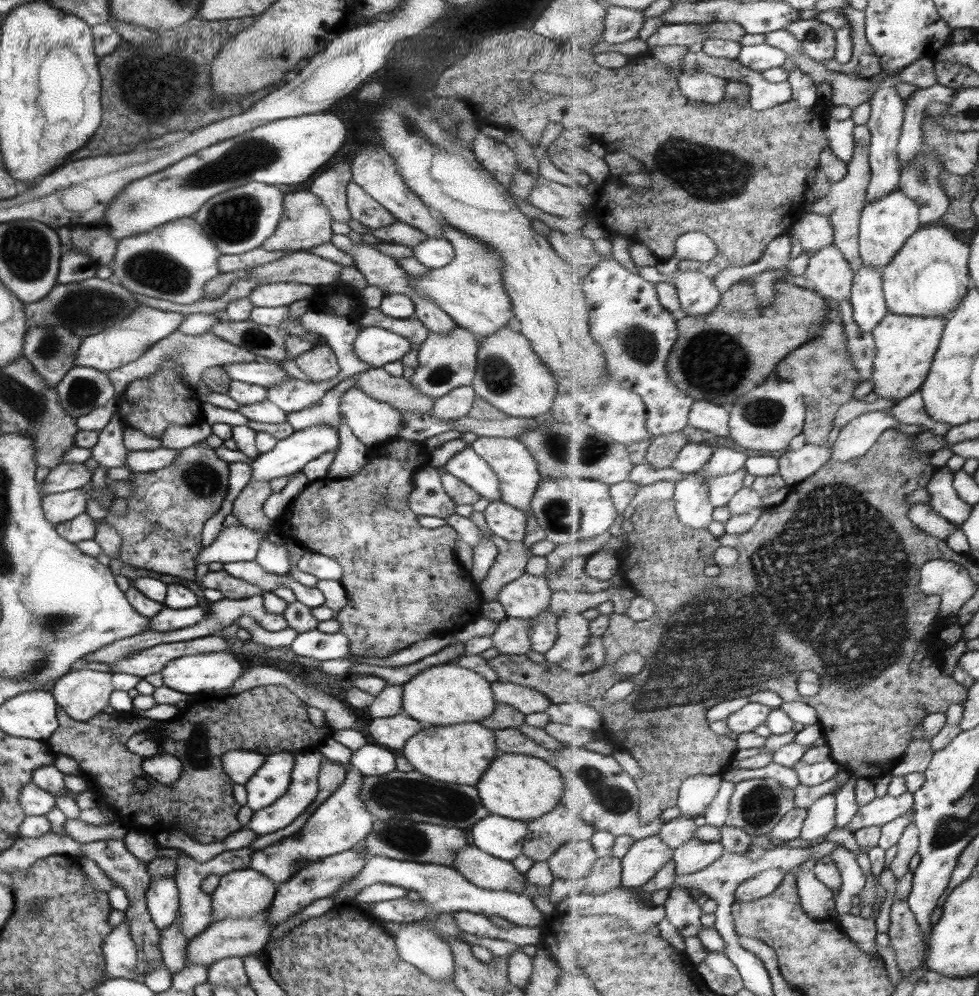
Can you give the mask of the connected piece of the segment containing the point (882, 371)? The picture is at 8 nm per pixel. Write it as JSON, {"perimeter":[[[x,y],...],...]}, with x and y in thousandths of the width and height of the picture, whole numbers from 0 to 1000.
{"perimeter":[[[906,314],[891,332],[895,341],[896,355],[890,381],[893,384],[893,394],[899,400],[909,400],[918,405],[942,390],[950,377],[968,319]]]}

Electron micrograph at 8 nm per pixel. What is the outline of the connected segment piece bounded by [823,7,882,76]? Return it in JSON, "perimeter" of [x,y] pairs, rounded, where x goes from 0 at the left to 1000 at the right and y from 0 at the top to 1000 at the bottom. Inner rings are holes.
{"perimeter":[[[867,7],[864,10],[868,25],[870,26],[870,37],[872,42],[872,53],[870,59],[864,64],[854,64],[844,60],[841,64],[853,72],[875,75],[895,76],[900,75],[900,59],[894,54],[892,47],[885,37],[885,11]]]}

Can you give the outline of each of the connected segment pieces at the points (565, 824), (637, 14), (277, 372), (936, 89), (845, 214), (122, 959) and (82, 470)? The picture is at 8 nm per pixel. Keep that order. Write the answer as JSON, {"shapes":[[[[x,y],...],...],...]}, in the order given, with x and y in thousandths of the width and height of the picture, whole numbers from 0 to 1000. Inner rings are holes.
{"shapes":[[[[572,806],[559,817],[537,825],[532,857],[543,865],[558,864],[577,844],[604,843],[610,835],[593,821],[591,813],[577,813]]],[[[621,5],[619,31],[616,39],[622,44],[634,44],[634,42],[653,38],[653,30],[657,28],[659,19],[659,11]]],[[[263,360],[251,364],[231,365],[227,370],[235,382],[273,390],[295,379],[286,369],[287,362]]],[[[957,84],[949,88],[937,88],[934,94],[926,99],[925,111],[923,114],[923,127],[920,141],[916,147],[918,164],[926,168],[943,149],[943,139],[945,139],[944,122],[946,108],[951,102],[967,103],[971,102],[979,90]]],[[[873,147],[873,156],[871,156],[871,162],[866,166],[865,176],[848,187],[845,198],[836,200],[826,209],[827,214],[847,216],[847,219],[850,219],[853,228],[852,244],[869,264],[869,270],[873,275],[883,265],[878,256],[878,221],[885,207],[886,191],[888,191],[890,180],[889,147]]],[[[126,924],[114,932],[104,948],[107,965],[106,982],[128,982],[132,984],[144,984],[139,979],[140,957],[138,947],[130,934]]],[[[60,465],[54,469],[43,486],[39,486],[42,498],[79,492],[91,487],[94,474],[86,465]]]]}

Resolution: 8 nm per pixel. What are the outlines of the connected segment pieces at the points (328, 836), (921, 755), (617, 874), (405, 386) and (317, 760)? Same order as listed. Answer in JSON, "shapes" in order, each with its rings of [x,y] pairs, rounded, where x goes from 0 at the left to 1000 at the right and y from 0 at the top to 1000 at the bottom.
{"shapes":[[[[354,767],[351,784],[318,816],[312,827],[297,839],[259,853],[251,871],[272,880],[284,890],[313,867],[367,847],[379,833],[382,824],[382,819],[373,811],[367,799],[371,780],[362,769]]],[[[939,726],[933,734],[933,745],[921,762],[914,767],[910,776],[912,779],[926,779],[932,775],[945,775],[954,761],[949,743],[945,743],[944,729]]],[[[628,858],[612,860],[601,879],[592,883],[577,883],[586,897],[616,900],[635,891],[635,861]]],[[[390,368],[377,369],[361,379],[362,387],[377,397],[377,400],[397,406],[406,413],[418,413],[426,417],[440,417],[442,401],[425,393],[425,390],[411,378],[395,376]]],[[[309,752],[308,754],[303,754],[299,759],[300,766],[293,793],[275,809],[271,809],[258,815],[254,825],[251,827],[252,833],[265,839],[287,833],[287,831],[291,831],[291,829],[302,819],[305,819],[305,817],[320,805],[325,794],[324,776],[331,762],[324,752]]]]}

